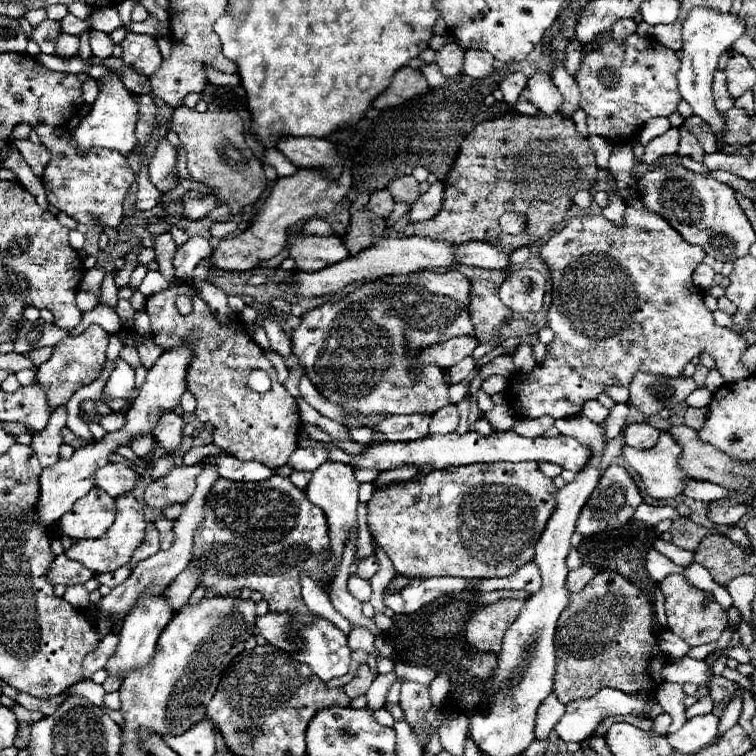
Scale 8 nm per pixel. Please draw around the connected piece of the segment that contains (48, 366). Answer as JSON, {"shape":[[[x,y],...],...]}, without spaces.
{"shape":[[[89,325],[81,335],[77,337],[63,337],[55,347],[53,347],[53,355],[49,361],[45,361],[43,365],[39,365],[37,369],[37,383],[41,389],[45,389],[47,395],[47,403],[49,403],[49,411],[53,413],[55,409],[67,405],[67,401],[71,399],[71,395],[85,387],[91,385],[103,365],[105,365],[105,349],[109,345],[109,333],[99,327],[99,325]]]}

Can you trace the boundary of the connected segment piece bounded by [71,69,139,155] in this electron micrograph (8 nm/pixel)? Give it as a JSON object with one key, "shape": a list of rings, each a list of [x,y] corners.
{"shape":[[[105,71],[105,75],[99,79],[99,95],[91,107],[91,113],[79,123],[79,127],[71,133],[73,141],[81,147],[107,147],[107,149],[115,149],[123,155],[129,155],[135,145],[137,145],[137,137],[135,137],[135,123],[137,123],[137,101],[133,99],[133,93],[129,93],[121,81],[121,73],[119,71]]]}

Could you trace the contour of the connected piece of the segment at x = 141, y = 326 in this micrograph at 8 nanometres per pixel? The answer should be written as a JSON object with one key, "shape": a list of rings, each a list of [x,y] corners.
{"shape":[[[138,311],[135,313],[135,321],[133,328],[137,332],[137,334],[141,336],[150,336],[152,329],[149,321],[149,317],[145,311]]]}

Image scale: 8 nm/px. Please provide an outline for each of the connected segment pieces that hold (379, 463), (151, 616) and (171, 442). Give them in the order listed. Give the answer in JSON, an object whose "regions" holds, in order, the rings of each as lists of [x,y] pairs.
{"regions":[[[[503,431],[503,433],[493,433],[491,437],[481,437],[479,433],[465,433],[465,435],[449,433],[449,435],[431,435],[431,437],[415,439],[409,443],[389,441],[383,445],[375,445],[361,455],[355,455],[353,465],[357,469],[389,471],[389,469],[397,469],[403,465],[419,465],[419,469],[433,465],[435,469],[445,469],[449,465],[459,467],[459,465],[493,463],[493,461],[549,461],[549,463],[557,463],[563,469],[577,473],[585,469],[589,459],[591,459],[591,449],[587,449],[587,445],[581,445],[573,437],[557,435],[555,439],[545,439],[545,437],[527,439],[527,437],[517,435],[515,431]]],[[[147,593],[147,597],[143,595],[141,601],[133,607],[133,611],[125,617],[121,631],[119,631],[119,645],[117,651],[113,653],[113,657],[107,661],[105,671],[109,675],[117,675],[121,679],[125,679],[129,673],[133,673],[135,669],[141,669],[143,665],[147,665],[151,661],[151,657],[155,655],[155,643],[161,635],[161,631],[167,627],[167,623],[173,617],[173,609],[171,605],[167,605],[167,599],[161,595],[151,595]]],[[[173,411],[163,413],[163,417],[159,417],[159,425],[153,429],[153,437],[167,453],[179,453],[183,443],[183,419]]]]}

